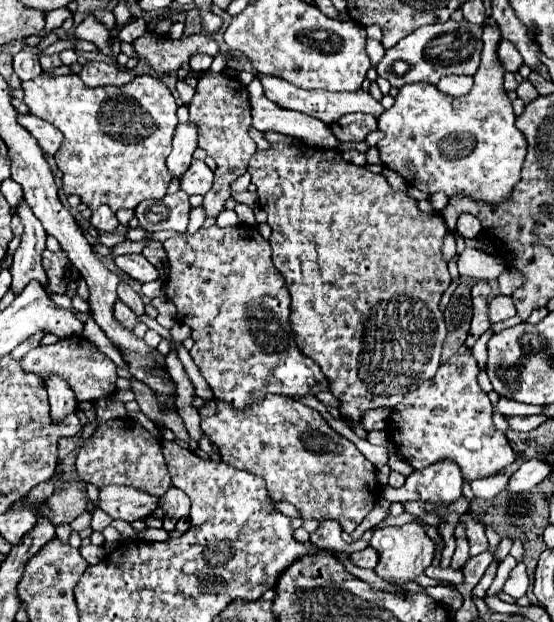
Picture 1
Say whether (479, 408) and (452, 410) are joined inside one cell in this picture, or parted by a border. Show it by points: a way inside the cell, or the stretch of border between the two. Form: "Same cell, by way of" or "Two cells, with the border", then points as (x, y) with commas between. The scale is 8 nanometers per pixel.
Same cell, by way of (470, 398)

